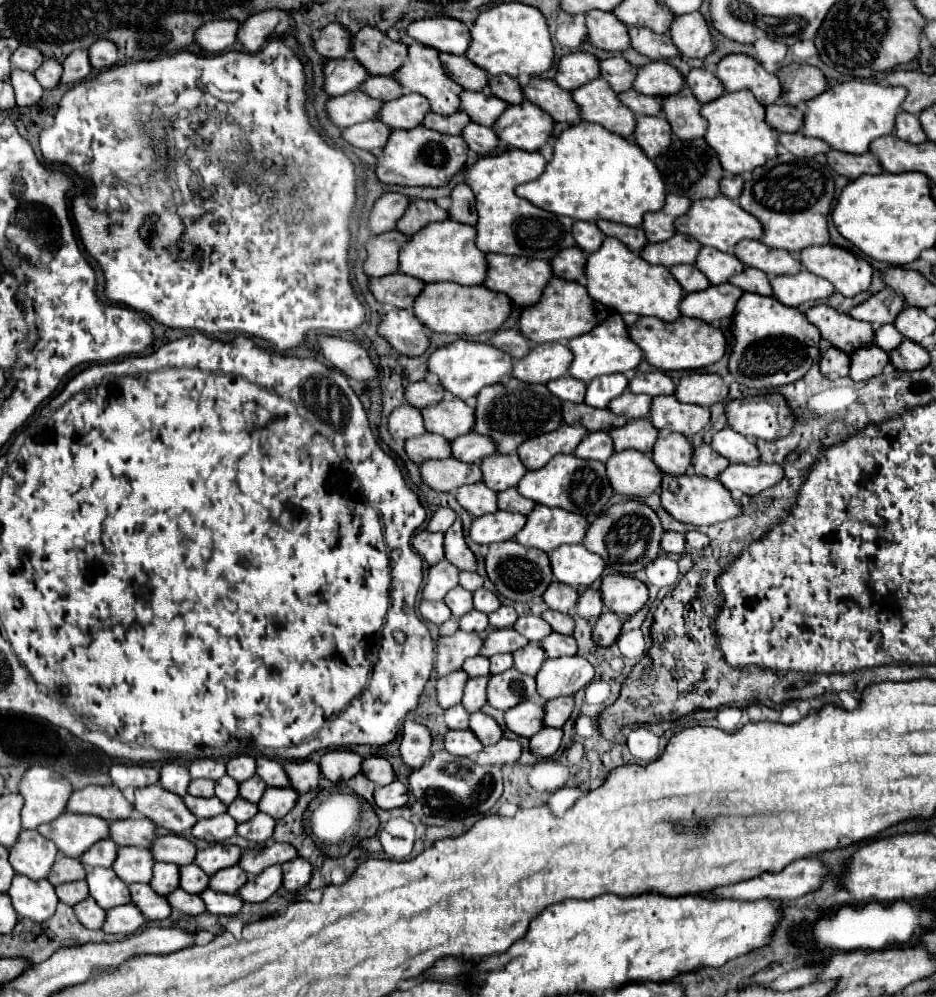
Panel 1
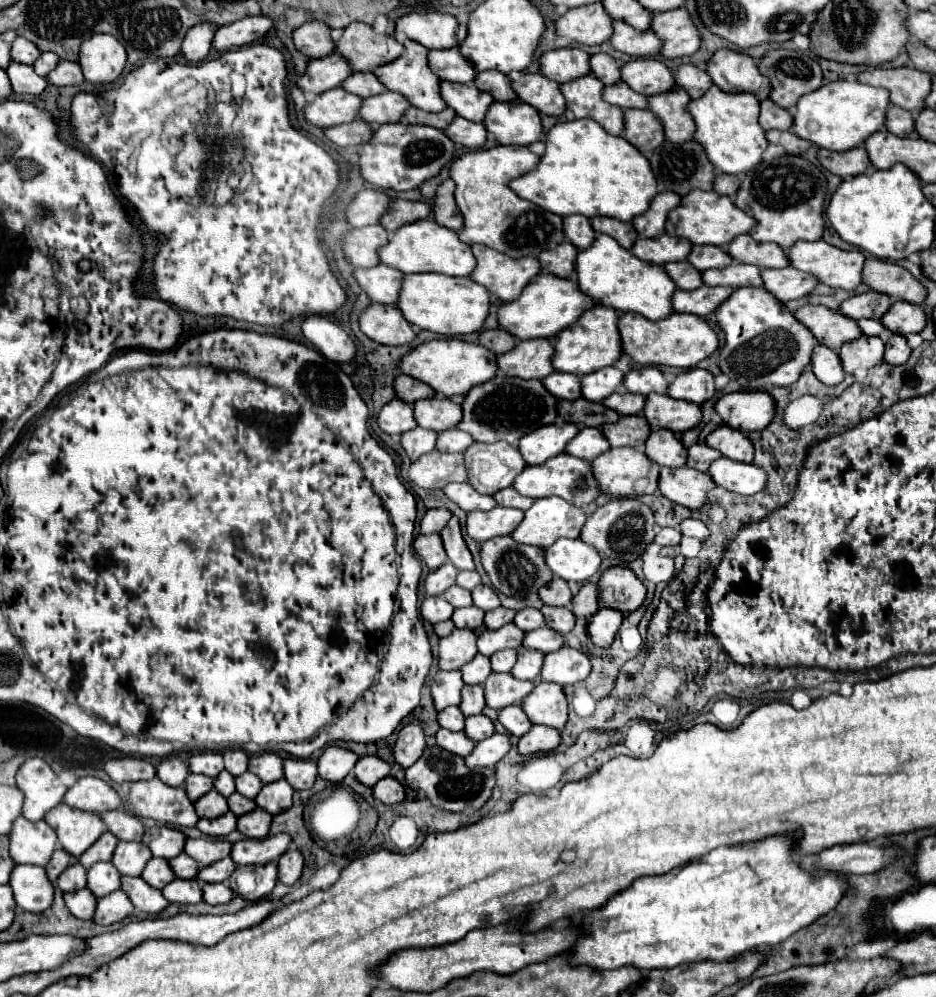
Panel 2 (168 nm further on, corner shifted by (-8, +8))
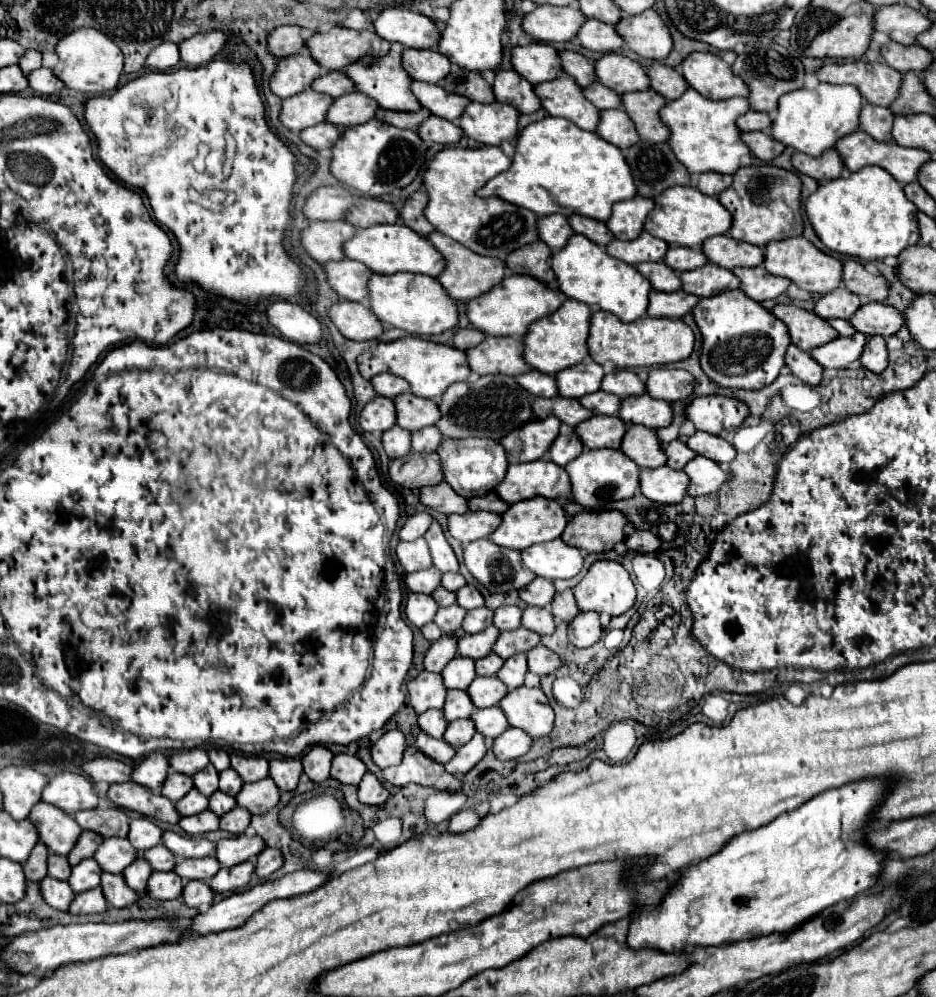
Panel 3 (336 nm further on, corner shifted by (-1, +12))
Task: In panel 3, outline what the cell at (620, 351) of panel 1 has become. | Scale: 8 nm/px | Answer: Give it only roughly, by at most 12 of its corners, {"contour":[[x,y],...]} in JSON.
{"contour":[[565,300],[529,324],[523,360],[557,374],[579,364],[589,306]]}

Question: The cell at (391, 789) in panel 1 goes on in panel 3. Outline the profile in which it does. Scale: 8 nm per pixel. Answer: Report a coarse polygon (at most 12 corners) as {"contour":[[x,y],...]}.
{"contour":[[371,772],[357,790],[359,802],[381,806],[389,792]]}

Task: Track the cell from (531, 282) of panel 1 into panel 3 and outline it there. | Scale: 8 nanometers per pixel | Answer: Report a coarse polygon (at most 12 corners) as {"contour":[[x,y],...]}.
{"contour":[[437,232],[445,258],[437,282],[467,302],[501,282],[503,260],[473,254]]}

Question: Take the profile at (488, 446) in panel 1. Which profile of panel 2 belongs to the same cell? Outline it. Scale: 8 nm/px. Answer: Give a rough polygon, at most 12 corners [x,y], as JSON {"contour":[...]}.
{"contour":[[444,430],[436,448],[464,452],[474,438],[464,430]]}

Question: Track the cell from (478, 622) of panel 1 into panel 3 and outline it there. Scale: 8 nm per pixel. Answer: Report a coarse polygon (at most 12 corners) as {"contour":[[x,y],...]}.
{"contour":[[457,604],[439,608],[433,620],[445,634],[453,634],[465,618]]}

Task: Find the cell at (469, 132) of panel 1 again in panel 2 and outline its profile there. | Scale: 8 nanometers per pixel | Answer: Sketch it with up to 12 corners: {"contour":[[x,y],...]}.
{"contour":[[456,116],[446,134],[466,148],[486,144],[486,126]]}

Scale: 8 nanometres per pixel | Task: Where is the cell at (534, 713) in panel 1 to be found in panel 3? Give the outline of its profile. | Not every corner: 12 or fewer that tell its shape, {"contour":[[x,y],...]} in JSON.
{"contour":[[499,706],[477,710],[475,732],[497,738],[509,728]]}

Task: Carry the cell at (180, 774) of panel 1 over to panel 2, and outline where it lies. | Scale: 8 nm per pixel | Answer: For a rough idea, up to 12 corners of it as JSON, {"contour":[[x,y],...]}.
{"contour":[[168,756],[156,772],[168,786],[184,786],[188,764],[178,756]]}

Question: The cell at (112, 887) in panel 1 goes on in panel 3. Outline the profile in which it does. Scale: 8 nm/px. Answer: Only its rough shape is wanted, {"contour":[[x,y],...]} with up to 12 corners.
{"contour":[[93,858],[73,866],[67,882],[77,894],[97,888],[101,868]]}

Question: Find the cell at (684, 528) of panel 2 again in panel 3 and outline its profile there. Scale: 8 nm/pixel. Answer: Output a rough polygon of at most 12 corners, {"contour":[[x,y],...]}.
{"contour":[[673,522],[657,526],[657,536],[663,542],[671,542],[677,536]]}

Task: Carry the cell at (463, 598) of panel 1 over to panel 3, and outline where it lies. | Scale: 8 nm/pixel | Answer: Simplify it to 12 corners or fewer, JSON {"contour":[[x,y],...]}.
{"contour":[[439,586],[433,600],[439,606],[455,604],[455,592]]}

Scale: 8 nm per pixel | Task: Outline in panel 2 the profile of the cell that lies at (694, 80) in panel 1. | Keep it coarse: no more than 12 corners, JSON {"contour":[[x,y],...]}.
{"contour":[[694,64],[676,70],[676,84],[692,98],[700,98],[712,86],[706,70]]}

